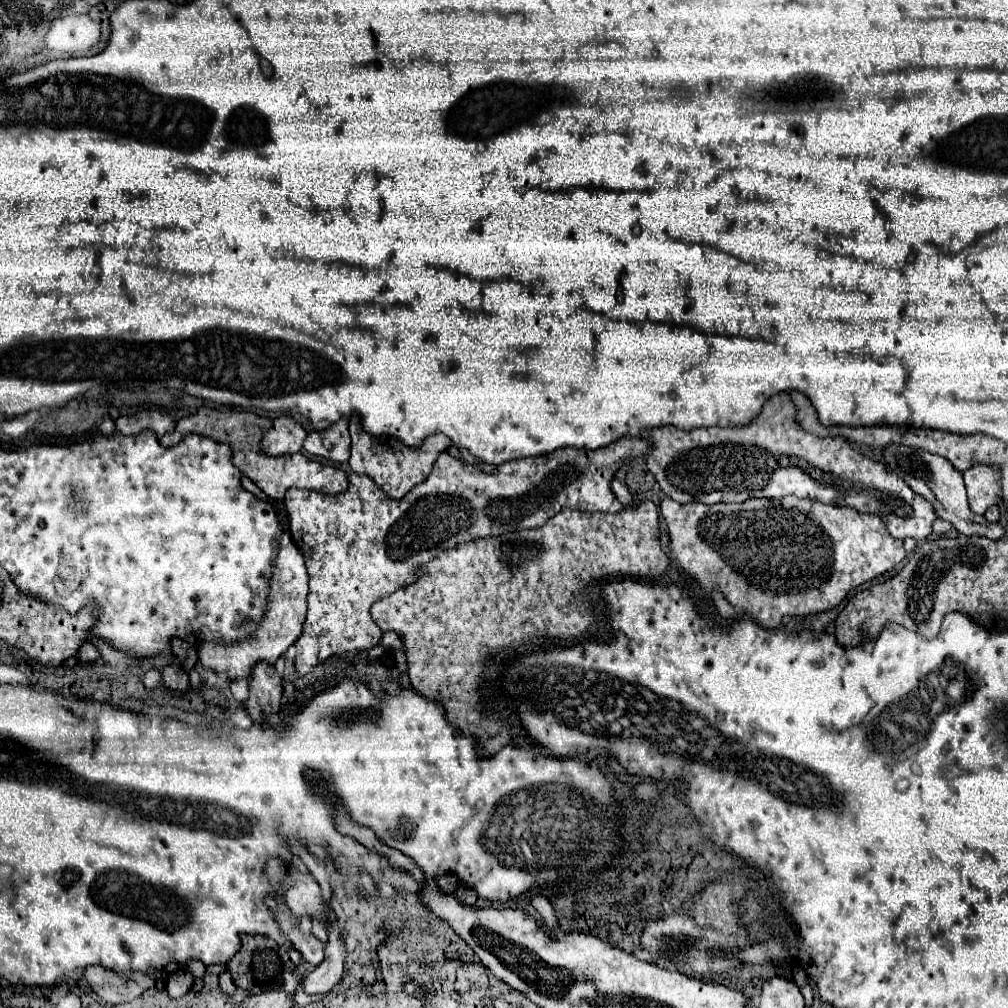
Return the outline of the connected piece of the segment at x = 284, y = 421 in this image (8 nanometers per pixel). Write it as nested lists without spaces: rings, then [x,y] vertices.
[[[292,417],[274,419],[272,427],[264,435],[264,451],[270,455],[290,455],[300,453],[306,437],[306,429]]]

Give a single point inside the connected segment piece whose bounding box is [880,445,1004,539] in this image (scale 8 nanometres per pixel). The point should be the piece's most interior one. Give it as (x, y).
(933, 477)

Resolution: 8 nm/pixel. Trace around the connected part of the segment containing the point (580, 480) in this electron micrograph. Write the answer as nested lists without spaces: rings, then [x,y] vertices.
[[[620,437],[612,445],[596,451],[566,447],[550,453],[550,457],[538,455],[514,459],[502,463],[494,473],[482,473],[474,465],[468,465],[448,453],[440,453],[428,479],[422,485],[416,485],[400,501],[386,497],[386,493],[378,489],[370,477],[356,473],[350,475],[348,491],[336,497],[308,489],[288,489],[286,511],[290,515],[290,535],[300,549],[310,575],[308,615],[300,639],[294,643],[298,653],[294,659],[296,671],[300,675],[308,675],[318,663],[336,653],[354,649],[362,651],[378,645],[382,633],[378,633],[378,625],[370,617],[372,603],[392,595],[400,587],[416,583],[420,567],[432,561],[440,551],[454,549],[458,543],[468,543],[474,539],[542,527],[562,509],[618,513],[624,507],[610,489],[614,473],[622,463],[628,463],[634,457],[642,457],[646,449],[648,441],[642,441],[640,437]]]

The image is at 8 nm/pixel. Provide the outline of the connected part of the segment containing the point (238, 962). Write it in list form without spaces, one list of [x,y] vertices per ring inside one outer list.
[[[244,935],[242,949],[234,955],[234,959],[228,963],[228,971],[234,977],[236,987],[250,991],[250,993],[264,993],[274,987],[282,985],[282,971],[290,969],[294,971],[300,963],[300,953],[290,943],[278,943],[264,935]]]

